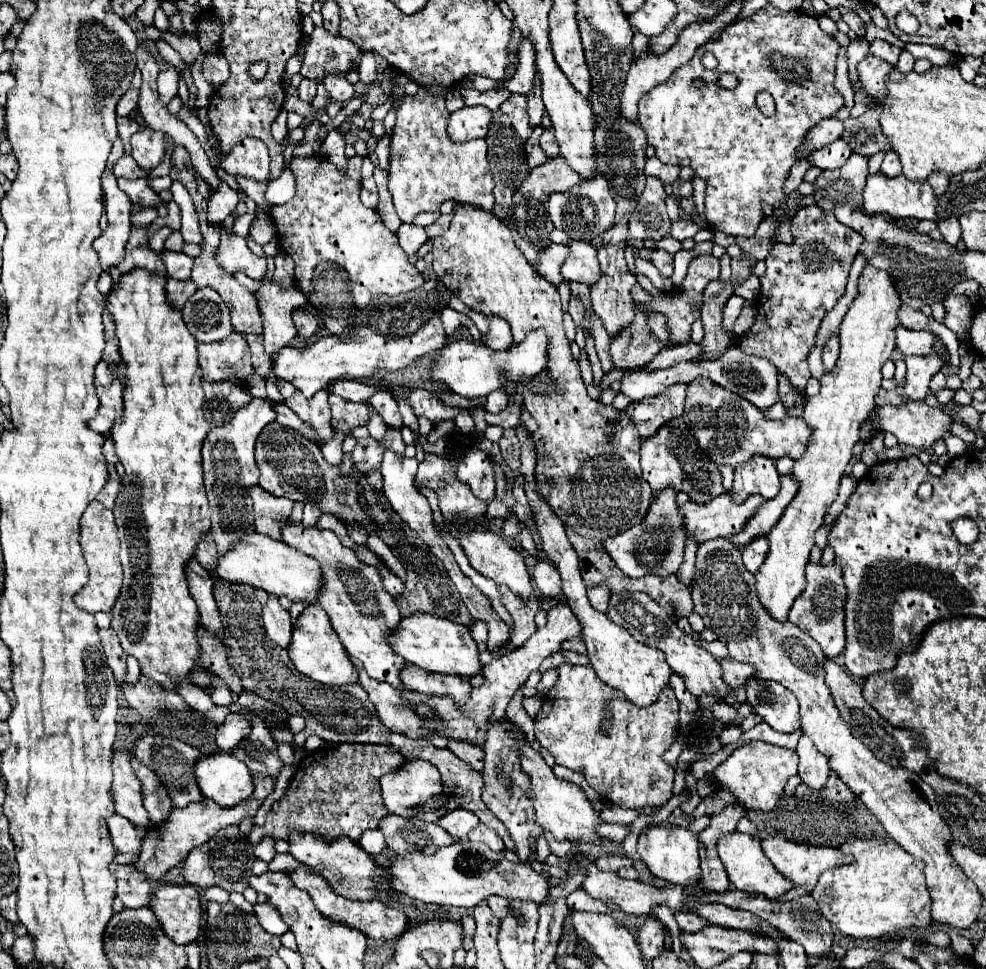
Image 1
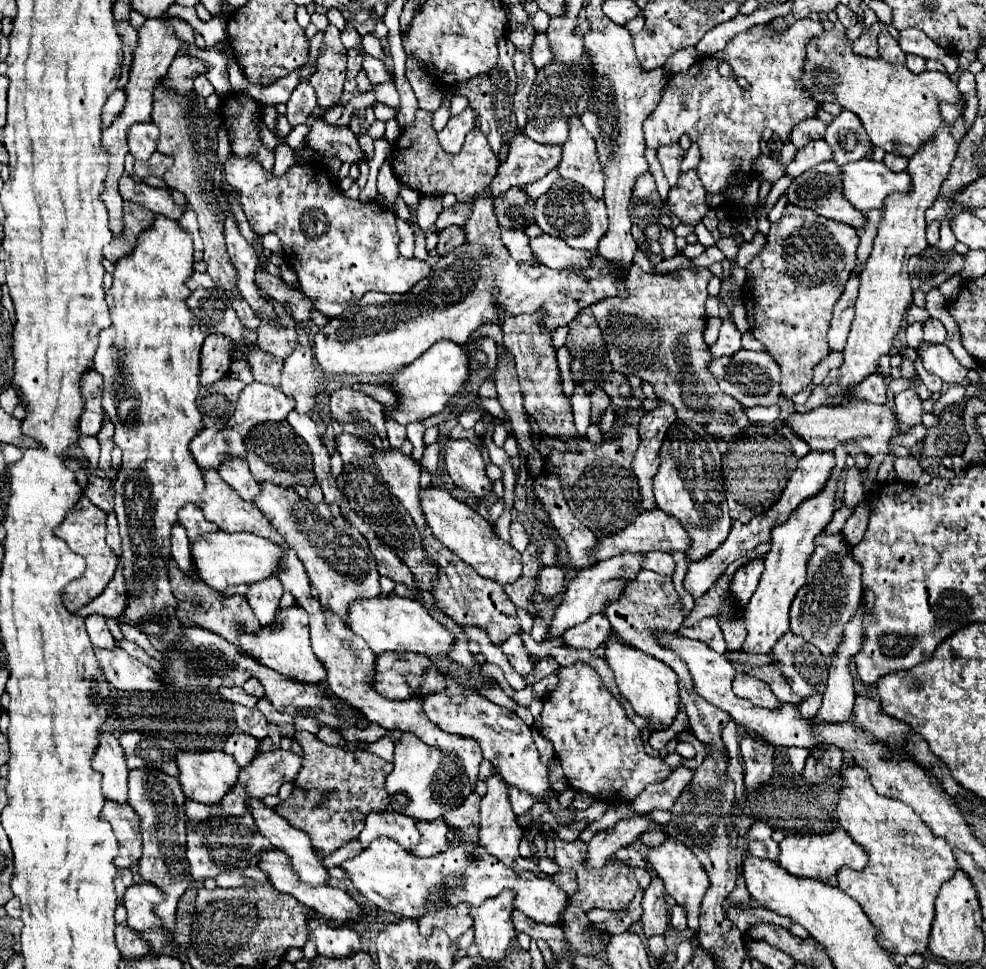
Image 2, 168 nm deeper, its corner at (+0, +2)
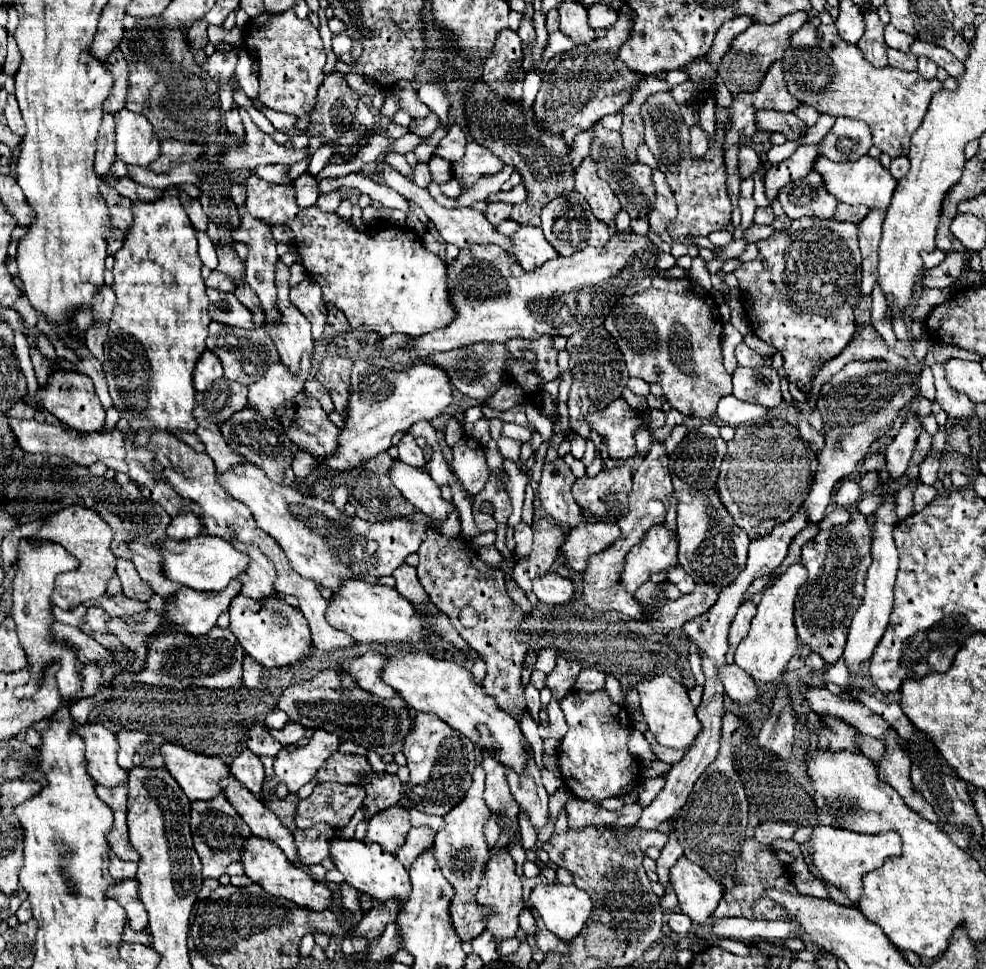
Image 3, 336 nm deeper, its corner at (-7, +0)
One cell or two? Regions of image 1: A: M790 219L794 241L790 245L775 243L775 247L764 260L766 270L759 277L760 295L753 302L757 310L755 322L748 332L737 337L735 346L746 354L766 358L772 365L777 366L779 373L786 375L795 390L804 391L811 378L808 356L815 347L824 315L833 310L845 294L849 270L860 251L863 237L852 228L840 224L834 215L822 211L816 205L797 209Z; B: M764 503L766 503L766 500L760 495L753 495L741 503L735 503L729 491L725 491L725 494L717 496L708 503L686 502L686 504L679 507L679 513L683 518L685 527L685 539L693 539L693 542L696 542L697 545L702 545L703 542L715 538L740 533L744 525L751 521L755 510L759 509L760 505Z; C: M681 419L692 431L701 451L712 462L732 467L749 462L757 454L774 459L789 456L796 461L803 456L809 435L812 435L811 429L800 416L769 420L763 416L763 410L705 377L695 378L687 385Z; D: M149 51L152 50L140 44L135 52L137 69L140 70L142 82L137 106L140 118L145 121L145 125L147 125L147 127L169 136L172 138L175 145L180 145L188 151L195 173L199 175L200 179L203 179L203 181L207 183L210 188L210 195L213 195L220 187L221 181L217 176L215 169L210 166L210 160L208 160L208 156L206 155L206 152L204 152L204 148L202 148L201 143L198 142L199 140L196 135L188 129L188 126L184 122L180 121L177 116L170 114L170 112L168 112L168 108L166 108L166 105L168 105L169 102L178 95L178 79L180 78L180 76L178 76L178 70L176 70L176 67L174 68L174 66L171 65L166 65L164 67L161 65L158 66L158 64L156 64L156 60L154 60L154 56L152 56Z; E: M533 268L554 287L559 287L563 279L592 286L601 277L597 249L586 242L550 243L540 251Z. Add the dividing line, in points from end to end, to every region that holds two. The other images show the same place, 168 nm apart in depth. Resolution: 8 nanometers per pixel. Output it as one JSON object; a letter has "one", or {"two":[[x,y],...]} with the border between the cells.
{"A":"one","B":"one","C":"one","D":{"two":[[162,67],[156,76],[156,91],[159,99],[165,105]]},"E":{"two":[[564,245],[567,247],[568,252],[559,268],[563,278]]}}

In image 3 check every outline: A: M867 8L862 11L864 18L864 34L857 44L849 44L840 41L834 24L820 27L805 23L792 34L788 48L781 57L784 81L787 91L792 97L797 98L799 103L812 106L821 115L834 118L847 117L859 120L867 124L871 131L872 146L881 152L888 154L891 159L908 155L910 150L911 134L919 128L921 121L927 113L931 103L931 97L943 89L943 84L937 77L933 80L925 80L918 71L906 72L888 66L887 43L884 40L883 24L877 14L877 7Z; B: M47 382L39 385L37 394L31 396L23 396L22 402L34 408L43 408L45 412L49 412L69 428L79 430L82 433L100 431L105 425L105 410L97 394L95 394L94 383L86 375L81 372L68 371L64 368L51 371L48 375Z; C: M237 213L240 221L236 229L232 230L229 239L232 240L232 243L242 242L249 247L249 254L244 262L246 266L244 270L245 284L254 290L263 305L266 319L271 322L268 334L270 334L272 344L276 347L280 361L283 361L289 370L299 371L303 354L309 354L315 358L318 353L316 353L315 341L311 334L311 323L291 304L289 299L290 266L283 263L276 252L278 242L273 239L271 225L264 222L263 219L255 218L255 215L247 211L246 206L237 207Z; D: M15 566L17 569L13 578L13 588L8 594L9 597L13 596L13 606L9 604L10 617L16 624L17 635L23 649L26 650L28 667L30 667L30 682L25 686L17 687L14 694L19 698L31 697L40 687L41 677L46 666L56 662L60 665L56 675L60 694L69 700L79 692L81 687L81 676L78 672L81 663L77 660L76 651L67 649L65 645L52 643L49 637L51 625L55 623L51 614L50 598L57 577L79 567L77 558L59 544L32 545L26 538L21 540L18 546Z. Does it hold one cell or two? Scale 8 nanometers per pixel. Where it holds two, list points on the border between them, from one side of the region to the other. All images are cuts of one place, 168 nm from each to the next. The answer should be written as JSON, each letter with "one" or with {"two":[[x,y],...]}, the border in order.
{"A":{"two":[[855,45],[876,67],[887,65]]},"B":"one","C":{"two":[[279,258],[274,266],[274,305],[279,319],[275,326],[269,328]]},"D":"one"}

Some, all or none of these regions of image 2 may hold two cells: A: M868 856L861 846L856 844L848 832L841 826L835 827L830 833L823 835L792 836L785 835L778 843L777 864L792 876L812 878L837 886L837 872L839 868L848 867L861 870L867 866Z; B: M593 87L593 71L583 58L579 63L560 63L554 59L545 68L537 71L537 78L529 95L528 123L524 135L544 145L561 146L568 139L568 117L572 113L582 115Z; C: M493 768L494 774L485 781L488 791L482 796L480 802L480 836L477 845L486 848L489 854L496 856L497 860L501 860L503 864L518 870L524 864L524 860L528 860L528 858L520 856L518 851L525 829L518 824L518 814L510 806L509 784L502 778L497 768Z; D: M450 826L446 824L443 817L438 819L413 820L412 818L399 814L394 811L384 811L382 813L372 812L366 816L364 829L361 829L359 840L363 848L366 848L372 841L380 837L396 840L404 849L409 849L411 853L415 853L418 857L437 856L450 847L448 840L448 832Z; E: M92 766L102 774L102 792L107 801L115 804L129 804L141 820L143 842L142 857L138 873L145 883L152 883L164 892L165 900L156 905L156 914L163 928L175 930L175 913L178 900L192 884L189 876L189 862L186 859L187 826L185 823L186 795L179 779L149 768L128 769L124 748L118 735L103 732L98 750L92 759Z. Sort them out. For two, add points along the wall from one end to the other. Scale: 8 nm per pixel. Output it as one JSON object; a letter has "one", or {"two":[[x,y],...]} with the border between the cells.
{"A":"one","B":"one","C":"one","D":{"two":[[416,821],[415,826],[421,838],[417,844],[409,849]]},"E":{"two":[[129,769],[126,782],[127,802]]}}

